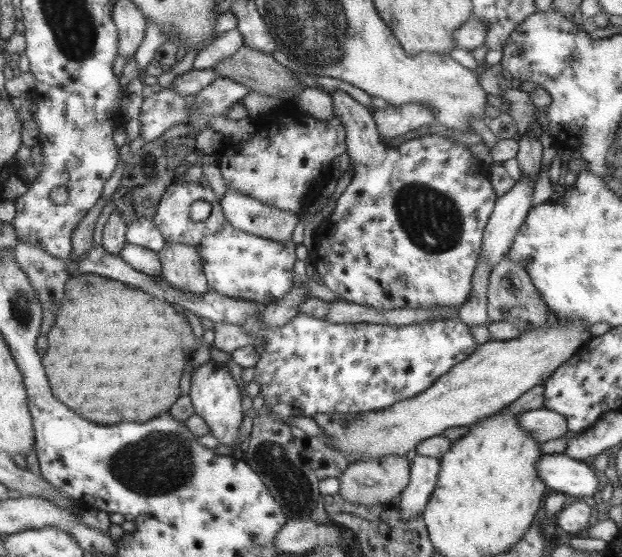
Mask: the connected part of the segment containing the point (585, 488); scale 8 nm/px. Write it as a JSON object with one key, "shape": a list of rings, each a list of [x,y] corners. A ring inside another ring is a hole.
{"shape":[[[561,454],[541,455],[536,472],[551,492],[560,492],[588,500],[603,481],[589,464]]]}

